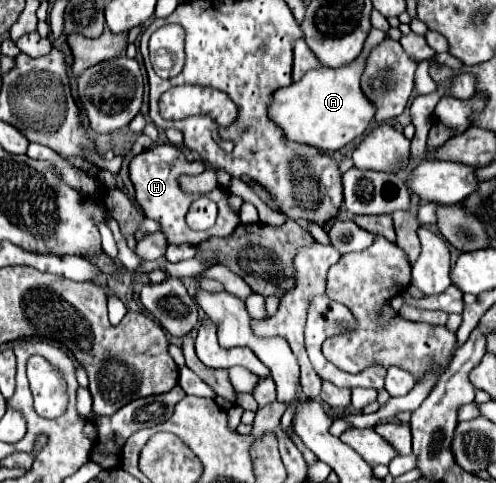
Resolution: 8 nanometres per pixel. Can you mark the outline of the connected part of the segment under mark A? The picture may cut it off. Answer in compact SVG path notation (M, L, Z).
M373 27L365 41L363 53L359 55L361 59L357 59L355 63L347 67L339 67L339 69L329 69L329 67L311 69L303 75L301 81L275 91L271 105L267 109L269 119L283 131L283 135L289 141L311 145L325 153L333 153L345 147L347 143L351 143L353 139L361 137L375 115L375 107L359 91L359 79L363 73L367 51L371 51L373 45L379 45L383 37L385 37L385 31Z

